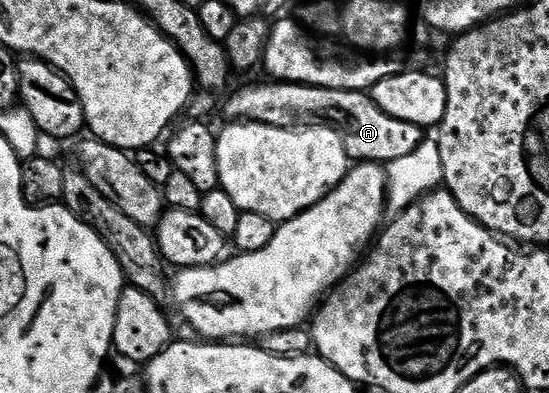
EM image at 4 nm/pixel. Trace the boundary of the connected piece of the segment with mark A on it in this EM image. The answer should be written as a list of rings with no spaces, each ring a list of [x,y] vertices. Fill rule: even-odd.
[[[267,81],[268,83],[256,83],[253,87],[244,87],[241,91],[236,91],[228,100],[223,100],[222,111],[224,107],[225,120],[228,121],[247,121],[249,123],[265,123],[271,127],[291,127],[293,129],[299,128],[301,125],[319,125],[321,127],[333,127],[340,136],[344,138],[344,148],[348,154],[349,160],[363,161],[366,163],[378,163],[387,165],[398,161],[398,157],[406,157],[410,153],[414,153],[414,149],[418,149],[418,145],[425,142],[425,132],[418,125],[410,125],[410,121],[398,121],[394,117],[390,117],[382,109],[378,109],[378,105],[372,100],[371,94],[363,91],[339,91],[338,89],[322,89],[321,87],[311,87],[310,85],[302,85],[301,83],[282,83],[279,81]]]

